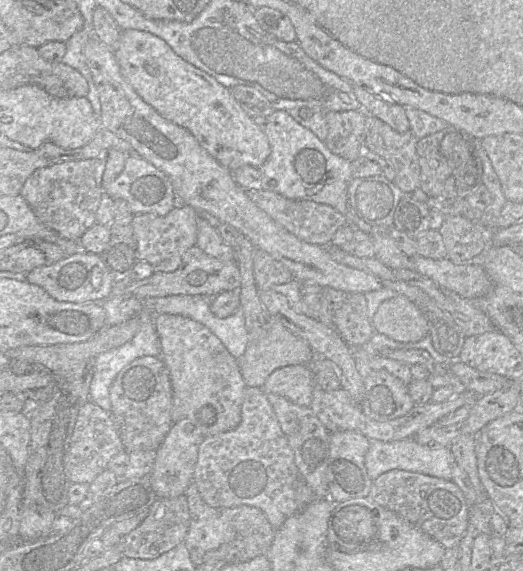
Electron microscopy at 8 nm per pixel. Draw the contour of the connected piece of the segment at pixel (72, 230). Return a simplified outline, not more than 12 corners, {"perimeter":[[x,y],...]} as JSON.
{"perimeter":[[92,160],[40,168],[20,192],[69,240],[96,223]]}

